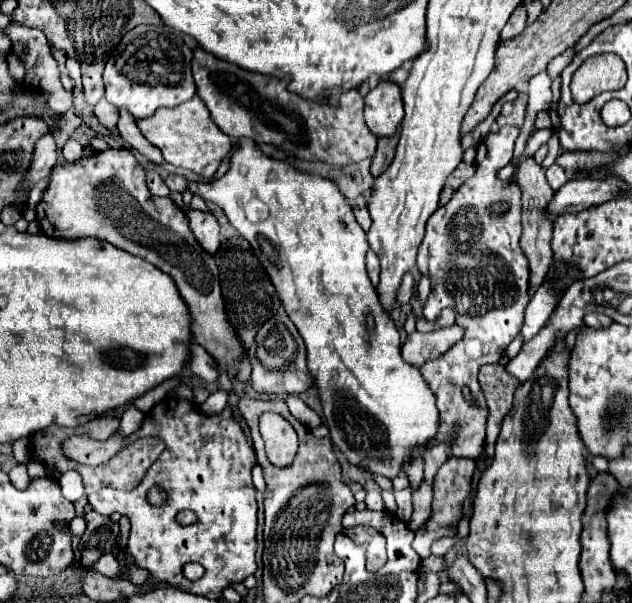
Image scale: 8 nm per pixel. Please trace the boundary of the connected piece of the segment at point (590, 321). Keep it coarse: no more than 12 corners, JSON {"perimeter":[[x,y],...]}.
{"perimeter":[[600,313],[584,315],[586,327],[608,327],[612,319]]}

